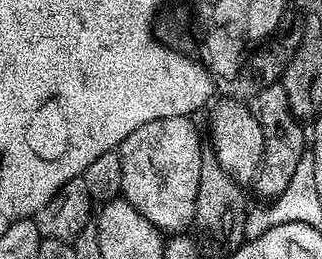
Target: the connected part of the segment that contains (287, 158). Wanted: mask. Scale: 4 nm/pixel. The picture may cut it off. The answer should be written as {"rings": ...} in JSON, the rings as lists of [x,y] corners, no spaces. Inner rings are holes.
{"rings":[[[282,83],[265,86],[261,94],[257,94],[249,101],[249,107],[264,132],[263,159],[259,169],[256,170],[253,188],[256,188],[261,195],[267,196],[266,198],[274,198],[281,194],[281,190],[285,190],[285,186],[289,186],[289,181],[297,171],[297,162],[301,162],[305,154],[304,125],[296,120],[295,115],[289,110],[289,98],[285,98]]]}

